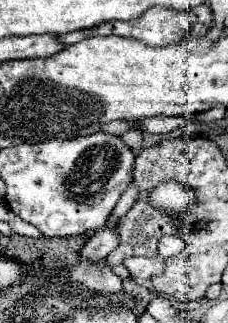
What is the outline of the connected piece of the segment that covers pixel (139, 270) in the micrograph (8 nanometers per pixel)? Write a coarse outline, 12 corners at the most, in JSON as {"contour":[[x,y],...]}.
{"contour":[[131,256],[123,262],[135,280],[163,270],[163,262]]}

